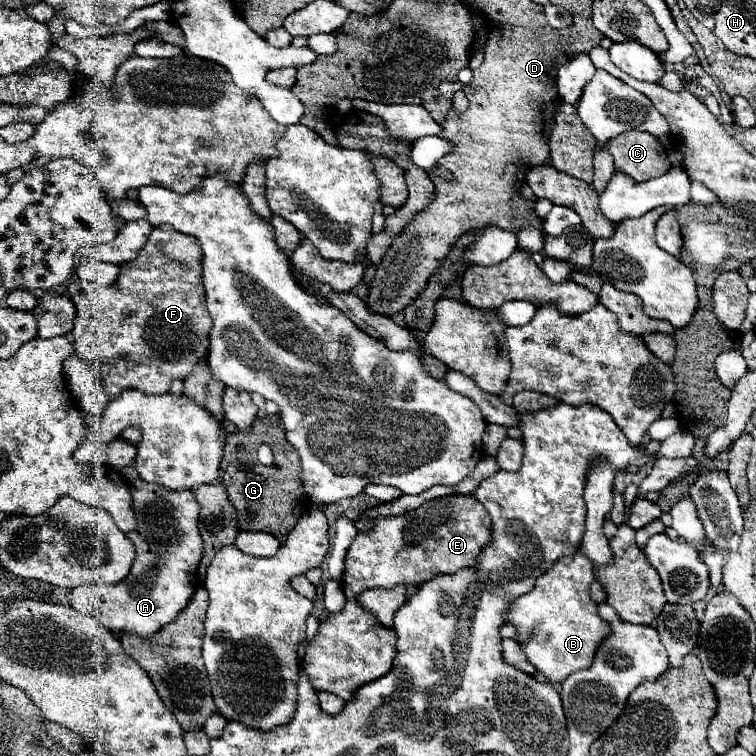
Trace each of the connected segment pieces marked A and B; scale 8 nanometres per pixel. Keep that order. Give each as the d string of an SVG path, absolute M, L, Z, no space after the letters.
M137 479L129 485L137 525L127 533L137 549L131 573L115 585L81 585L67 593L75 611L95 617L111 633L135 633L151 637L175 621L197 589L197 565L203 555L203 541L197 529L199 505L191 489L171 491L161 485Z
M581 551L567 555L567 557L561 557L547 573L537 577L533 591L529 591L529 593L525 593L513 601L513 605L507 613L505 621L513 623L517 627L517 631L519 631L517 641L523 647L527 659L551 683L561 683L571 673L575 673L579 669L587 669L593 663L593 655L595 655L599 641L605 639L609 633L609 625L599 617L597 605L589 597L589 585L595 579L593 571L595 571L593 561L589 561L589 557L585 557Z

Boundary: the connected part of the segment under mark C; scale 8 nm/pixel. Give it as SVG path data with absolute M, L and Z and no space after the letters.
M627 131L609 141L615 169L631 175L635 181L649 181L669 171L671 163L663 145L649 133Z

